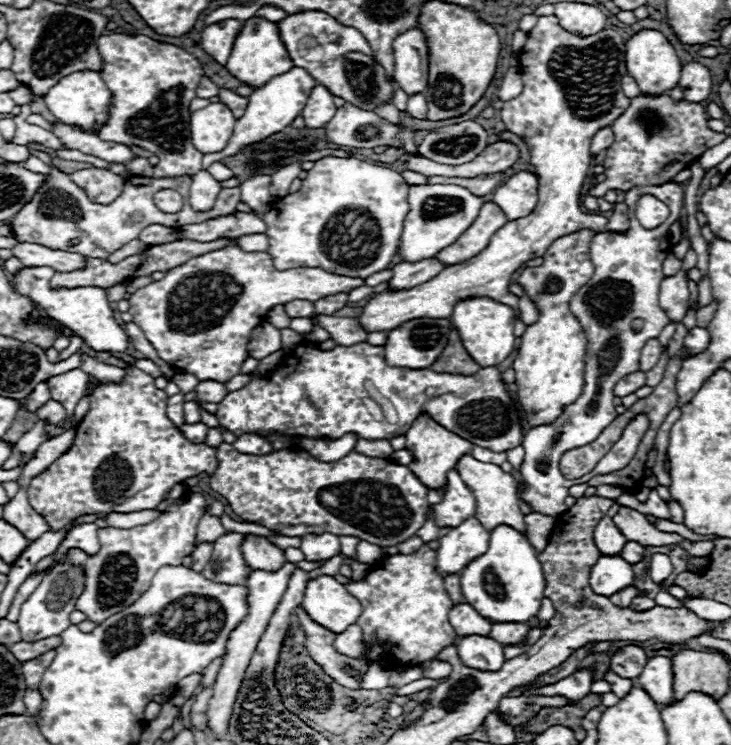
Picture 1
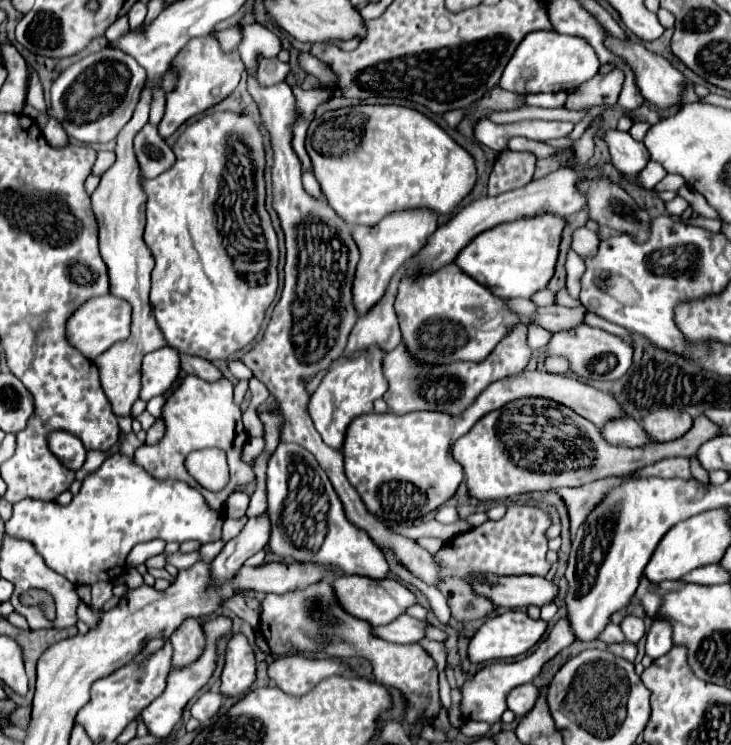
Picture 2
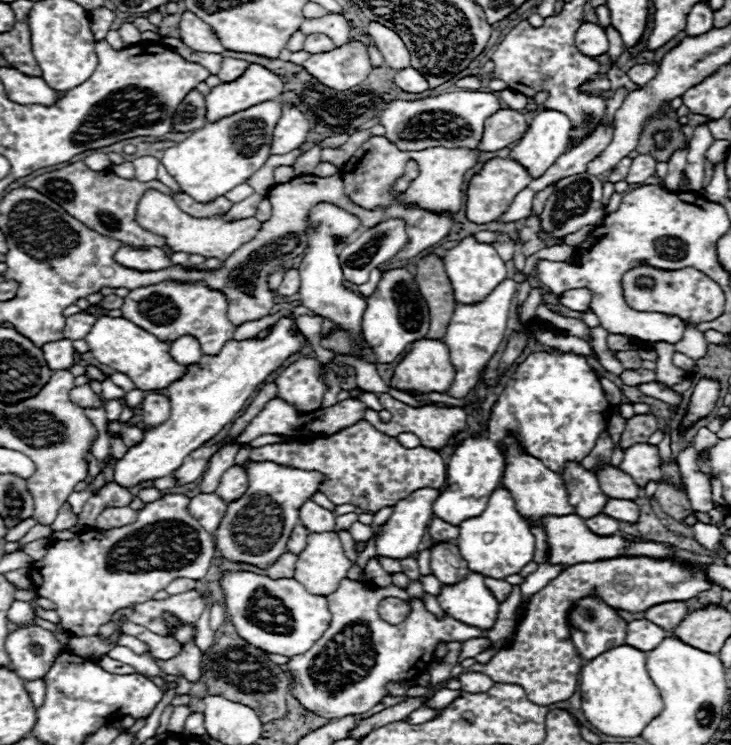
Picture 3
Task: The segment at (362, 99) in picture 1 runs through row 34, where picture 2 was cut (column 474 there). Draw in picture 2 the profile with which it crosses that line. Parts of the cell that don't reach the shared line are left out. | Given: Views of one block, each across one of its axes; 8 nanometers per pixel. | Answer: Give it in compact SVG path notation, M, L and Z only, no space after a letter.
M448 264L428 276L402 280L396 298L402 342L422 364L452 364L458 360L482 362L514 326L528 326L530 320L512 312L506 302L482 284Z

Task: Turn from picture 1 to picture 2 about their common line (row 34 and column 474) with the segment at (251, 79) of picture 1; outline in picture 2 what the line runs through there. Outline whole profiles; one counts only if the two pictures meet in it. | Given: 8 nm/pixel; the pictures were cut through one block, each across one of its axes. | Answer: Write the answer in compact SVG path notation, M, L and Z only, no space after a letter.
M552 214L500 224L466 244L454 264L500 298L530 298L534 292L546 288L554 274L562 228L564 218Z

